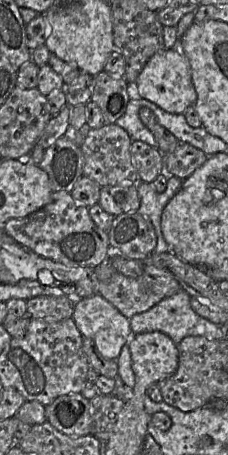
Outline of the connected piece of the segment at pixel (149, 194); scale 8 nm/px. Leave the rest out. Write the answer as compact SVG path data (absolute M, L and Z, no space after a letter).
M172 175L168 178L166 190L158 193L155 190L154 183L139 181L136 184L137 192L140 198L138 213L145 216L154 226L157 244L154 253L164 253L169 251L169 246L164 240L161 231L161 215L166 204L180 190L183 180Z

